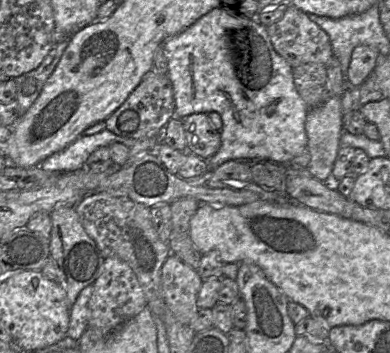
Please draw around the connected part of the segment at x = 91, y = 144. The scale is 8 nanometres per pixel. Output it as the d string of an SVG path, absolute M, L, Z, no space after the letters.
M104 129L91 136L80 136L65 149L56 152L45 160L39 167L50 173L77 171L85 166L89 155L100 147L109 147L114 142L124 144L128 149L135 139L126 139Z

